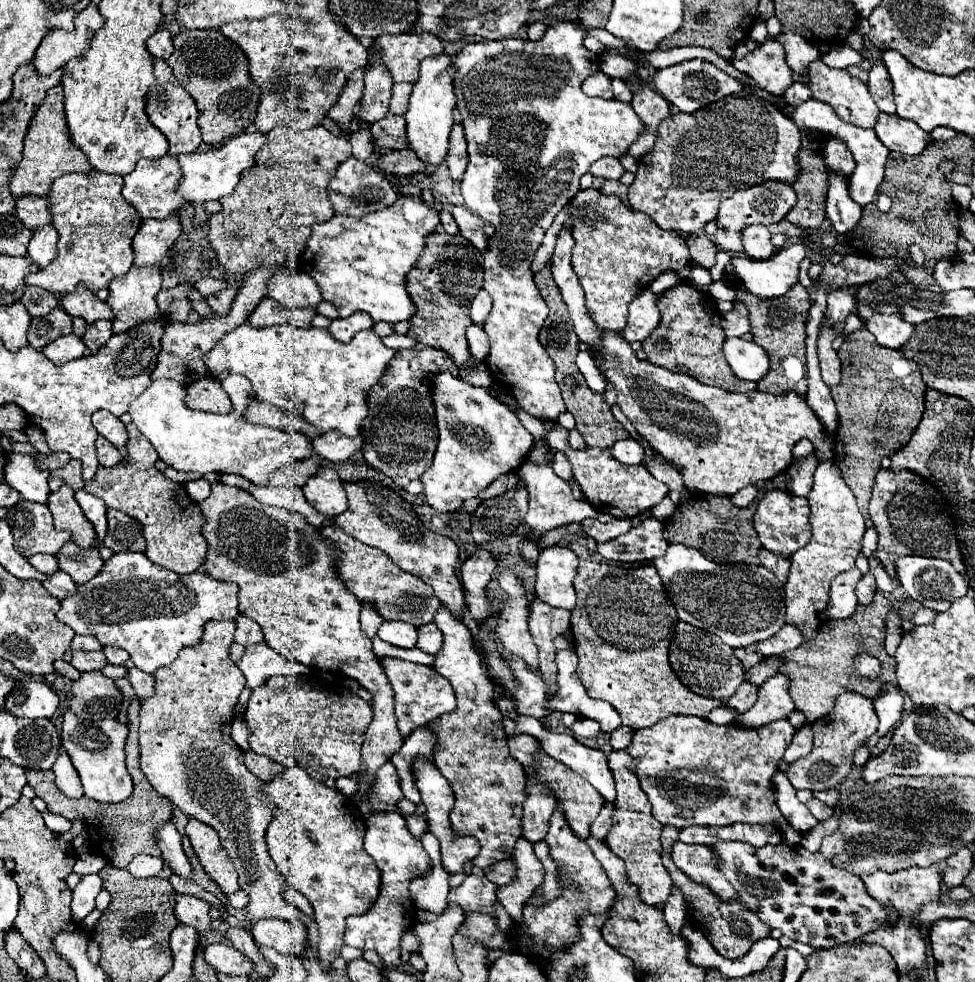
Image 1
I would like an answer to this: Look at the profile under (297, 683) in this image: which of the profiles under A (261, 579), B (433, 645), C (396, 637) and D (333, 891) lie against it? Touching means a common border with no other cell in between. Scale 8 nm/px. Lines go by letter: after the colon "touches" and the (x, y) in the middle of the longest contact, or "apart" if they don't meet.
A: touches (364, 736)
B: apart
C: apart
D: touches (306, 772)

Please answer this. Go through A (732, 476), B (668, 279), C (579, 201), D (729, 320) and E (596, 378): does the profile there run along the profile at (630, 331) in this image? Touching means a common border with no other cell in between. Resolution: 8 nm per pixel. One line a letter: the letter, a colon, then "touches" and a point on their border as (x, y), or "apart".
A: touches (625, 338)
B: touches (651, 290)
C: touches (628, 310)
D: apart
E: apart

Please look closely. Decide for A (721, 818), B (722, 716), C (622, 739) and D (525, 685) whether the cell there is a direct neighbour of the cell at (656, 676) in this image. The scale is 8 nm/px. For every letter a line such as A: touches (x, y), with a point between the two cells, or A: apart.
A: touches (667, 717)
B: touches (711, 710)
C: touches (627, 726)
D: touches (587, 692)

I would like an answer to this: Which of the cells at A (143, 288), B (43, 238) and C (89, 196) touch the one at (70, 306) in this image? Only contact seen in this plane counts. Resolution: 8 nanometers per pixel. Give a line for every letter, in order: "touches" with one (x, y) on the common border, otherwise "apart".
A: touches (111, 309)
B: apart
C: touches (75, 288)

